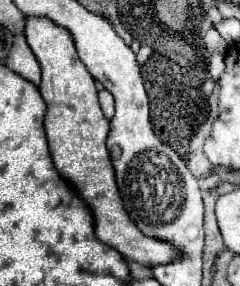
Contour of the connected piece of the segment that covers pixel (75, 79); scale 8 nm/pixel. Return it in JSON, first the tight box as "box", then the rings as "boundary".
{"box":[26,18,176,266],"boundary":[[[26,18],[26,38],[42,68],[40,94],[46,102],[44,128],[48,134],[52,162],[58,174],[90,208],[96,236],[104,244],[116,248],[124,258],[132,258],[144,266],[170,262],[176,254],[174,248],[168,242],[144,236],[132,224],[122,206],[122,198],[114,182],[114,168],[106,148],[110,120],[106,120],[100,110],[94,78],[78,58],[70,32],[46,18]]]}

